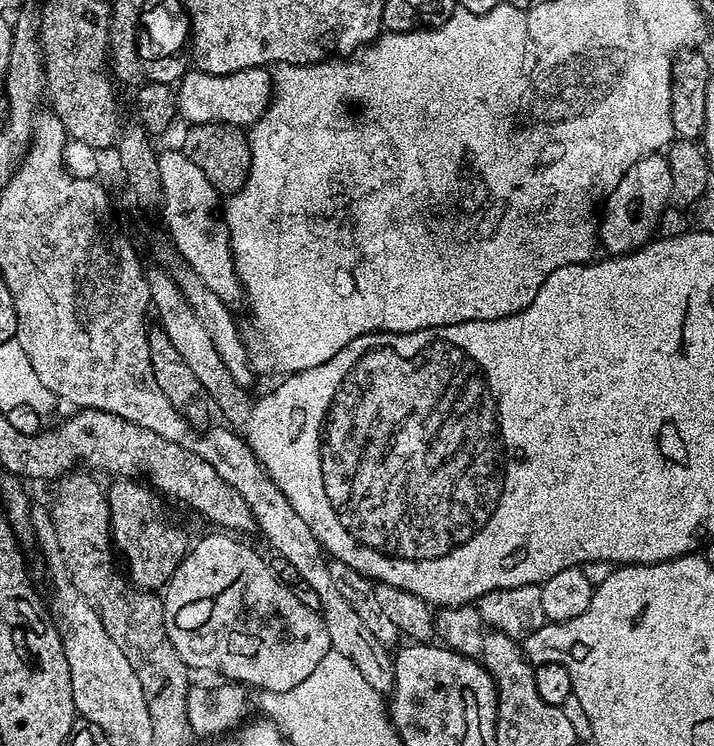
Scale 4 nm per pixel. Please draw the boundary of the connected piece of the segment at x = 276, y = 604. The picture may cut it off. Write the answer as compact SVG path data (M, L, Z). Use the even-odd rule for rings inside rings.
M215 533L189 549L163 593L162 599L170 617L168 636L173 646L189 669L200 667L208 672L221 672L224 678L237 685L253 684L254 689L265 692L294 690L294 686L306 682L306 678L314 674L318 662L326 658L332 647L323 615L302 606L292 589L278 582L265 557L236 540L237 537Z

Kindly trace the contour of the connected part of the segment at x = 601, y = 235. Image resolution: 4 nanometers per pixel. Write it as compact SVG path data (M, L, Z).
M663 155L644 156L618 182L616 189L603 201L598 216L598 244L605 248L609 257L623 256L626 252L635 252L649 243L648 231L652 223L664 212L664 207L672 200L670 166Z

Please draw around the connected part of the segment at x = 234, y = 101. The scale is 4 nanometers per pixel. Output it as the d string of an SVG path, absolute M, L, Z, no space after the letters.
M267 67L247 68L234 74L210 74L189 70L178 81L176 107L179 115L193 124L239 124L251 126L272 99L272 72Z

